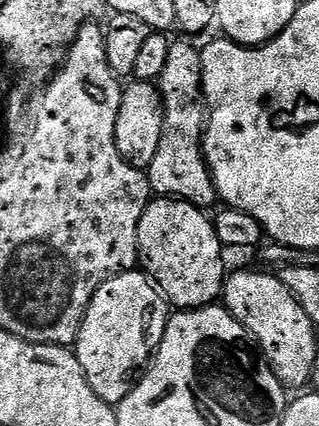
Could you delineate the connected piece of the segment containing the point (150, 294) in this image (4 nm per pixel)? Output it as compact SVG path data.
M143 272L114 276L94 292L94 300L88 305L74 343L74 353L78 364L82 364L82 372L86 372L90 388L94 388L103 402L115 408L127 396L128 377L155 355L169 317L169 303Z

